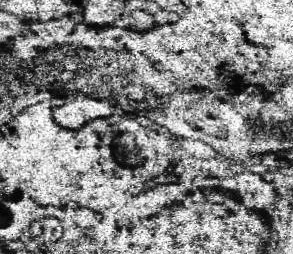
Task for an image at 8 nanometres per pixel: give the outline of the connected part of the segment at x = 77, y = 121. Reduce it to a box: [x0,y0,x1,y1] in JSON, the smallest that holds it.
[52,92,112,130]

